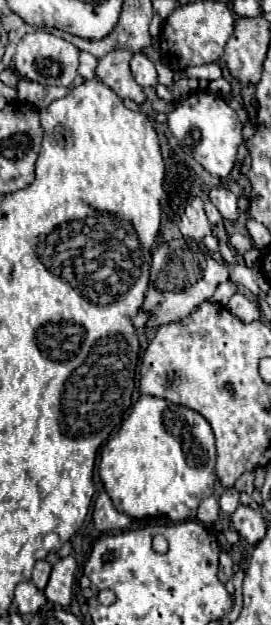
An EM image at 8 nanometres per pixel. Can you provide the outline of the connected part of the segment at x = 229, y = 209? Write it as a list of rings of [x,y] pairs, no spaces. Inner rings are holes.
[[[217,186],[217,188],[209,190],[209,200],[219,208],[223,218],[227,218],[231,222],[237,220],[237,196],[233,192],[229,192],[223,186]]]

